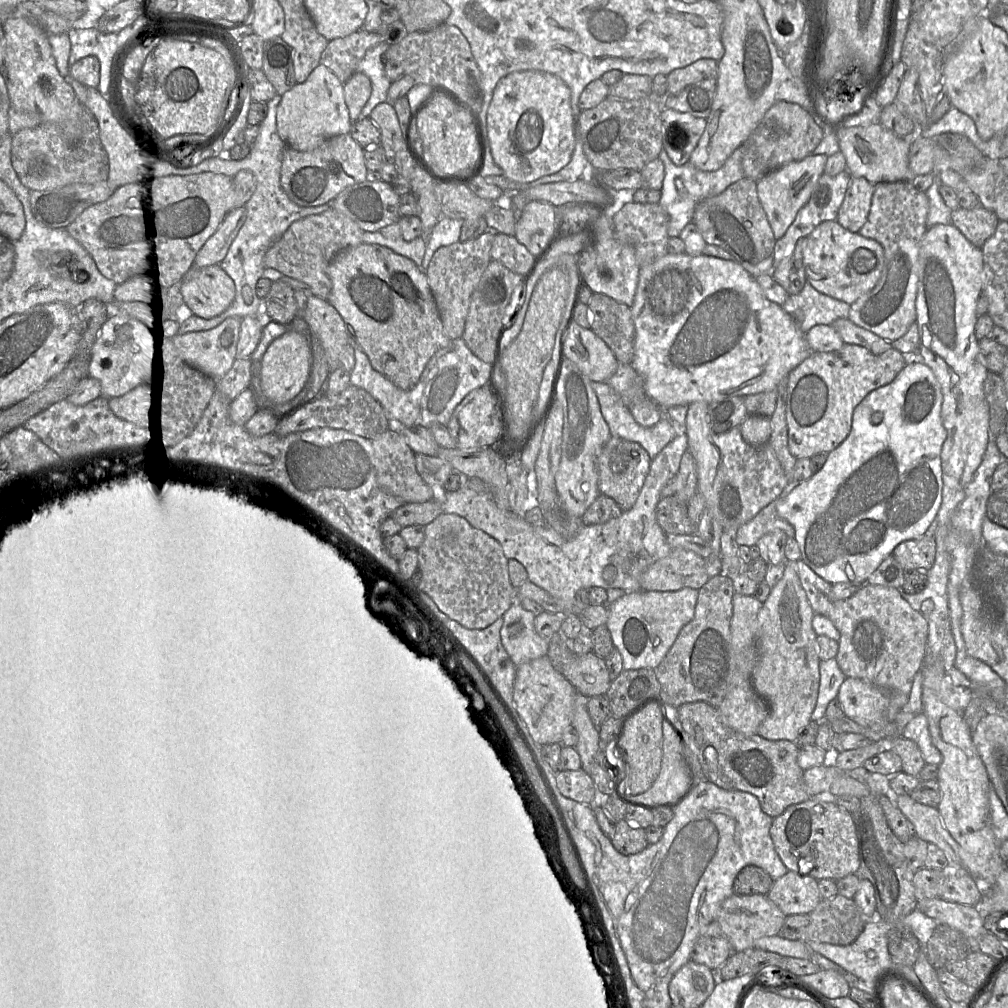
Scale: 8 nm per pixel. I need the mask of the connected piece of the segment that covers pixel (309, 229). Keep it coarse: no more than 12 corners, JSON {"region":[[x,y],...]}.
{"region":[[332,207],[293,222],[264,269],[327,300],[327,268],[362,243],[363,230]]}

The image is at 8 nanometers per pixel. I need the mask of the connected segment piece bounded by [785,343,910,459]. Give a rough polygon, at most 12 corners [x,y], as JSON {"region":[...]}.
{"region":[[846,344],[787,377],[788,448],[829,453],[909,357]]}

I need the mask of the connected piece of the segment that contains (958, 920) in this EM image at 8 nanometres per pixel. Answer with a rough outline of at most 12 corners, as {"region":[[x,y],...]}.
{"region":[[938,897],[917,909],[971,940],[987,931],[974,906]]}

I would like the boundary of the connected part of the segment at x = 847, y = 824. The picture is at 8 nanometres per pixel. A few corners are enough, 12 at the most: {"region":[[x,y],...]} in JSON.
{"region":[[813,795],[773,819],[789,871],[839,880],[860,867],[856,822]]}

